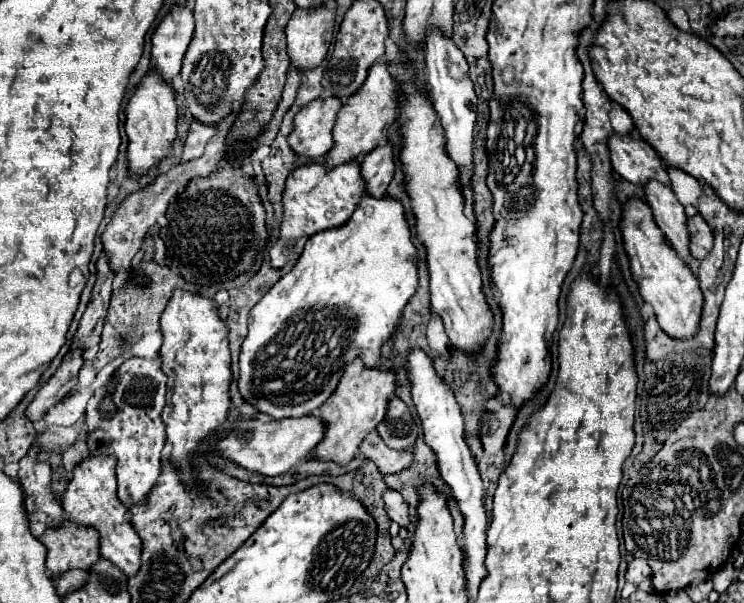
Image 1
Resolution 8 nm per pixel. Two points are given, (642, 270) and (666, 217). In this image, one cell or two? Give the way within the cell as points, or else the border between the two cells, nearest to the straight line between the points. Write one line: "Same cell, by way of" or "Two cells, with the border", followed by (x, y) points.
Two cells, with the border (645, 201), (652, 209), (656, 226), (659, 226), (659, 229), (663, 231), (678, 258), (683, 260), (683, 263), (689, 267)

